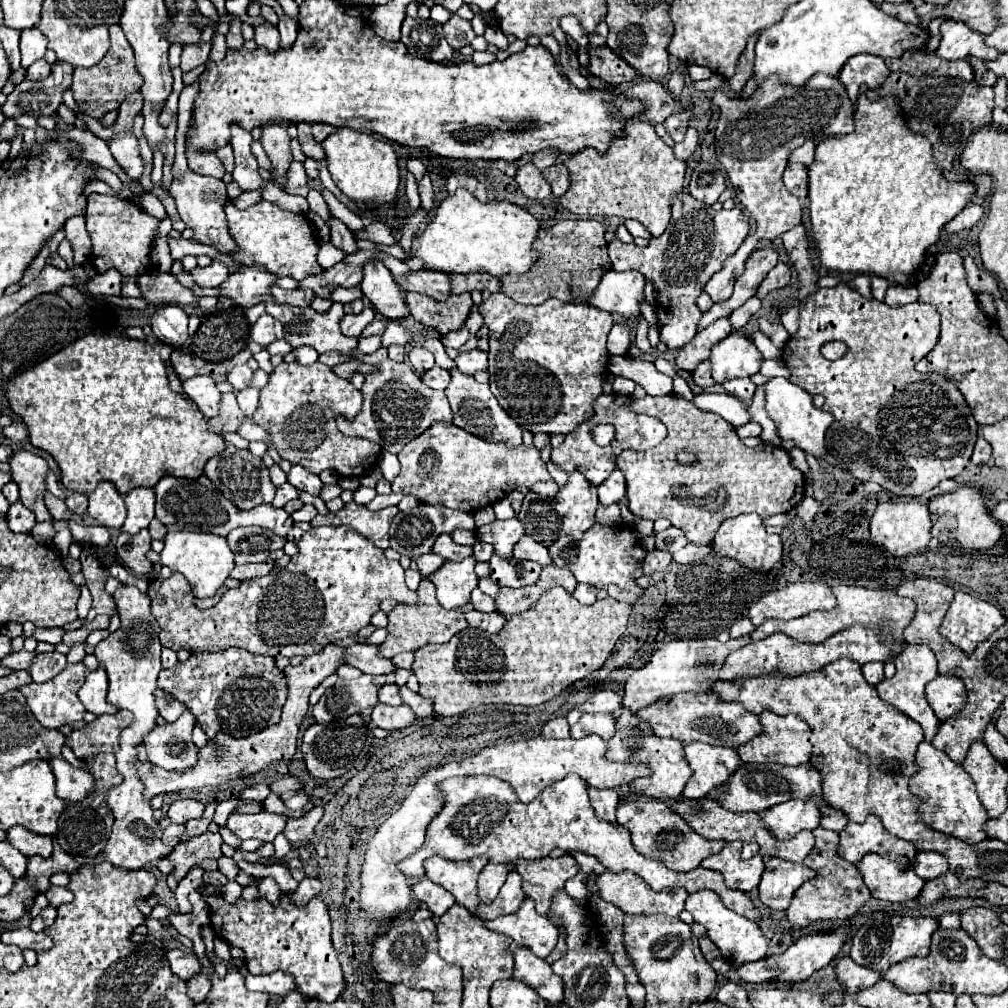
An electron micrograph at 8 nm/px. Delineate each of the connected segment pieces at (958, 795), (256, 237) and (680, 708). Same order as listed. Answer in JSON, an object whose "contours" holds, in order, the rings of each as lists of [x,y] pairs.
{"contours":[[[[921,742],[917,748],[919,772],[911,778],[911,792],[921,798],[921,816],[931,828],[957,836],[969,844],[977,844],[987,838],[983,824],[989,818],[983,808],[971,776],[963,770],[959,762],[953,762],[945,752],[933,748],[933,744]]],[[[233,202],[225,204],[229,234],[237,244],[237,250],[231,252],[231,258],[245,264],[257,266],[277,276],[291,276],[303,280],[309,274],[309,256],[317,254],[317,240],[309,238],[309,220],[303,214],[293,214],[281,208],[275,208],[271,202],[259,202],[247,210],[235,208]]],[[[679,694],[669,696],[663,700],[657,700],[655,704],[641,708],[637,712],[639,718],[647,720],[655,734],[659,736],[671,736],[677,740],[699,740],[711,746],[727,746],[727,748],[739,748],[747,742],[751,742],[755,736],[763,734],[763,726],[759,718],[751,712],[745,712],[743,706],[737,706],[737,702],[719,702],[713,694]]]]}

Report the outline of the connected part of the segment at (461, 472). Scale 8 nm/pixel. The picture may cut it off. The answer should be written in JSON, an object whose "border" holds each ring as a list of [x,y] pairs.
{"border":[[[435,422],[421,436],[411,440],[399,452],[401,472],[391,482],[393,492],[415,496],[423,504],[445,504],[447,508],[477,512],[519,486],[542,495],[553,497],[559,484],[547,472],[539,450],[535,446],[507,446],[505,442],[491,442],[475,436],[451,422]]]}

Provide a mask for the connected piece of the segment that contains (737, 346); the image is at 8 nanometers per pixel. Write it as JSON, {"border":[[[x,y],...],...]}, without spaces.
{"border":[[[733,332],[711,350],[709,360],[713,366],[713,380],[723,384],[725,380],[745,378],[759,372],[763,356],[743,332]]]}

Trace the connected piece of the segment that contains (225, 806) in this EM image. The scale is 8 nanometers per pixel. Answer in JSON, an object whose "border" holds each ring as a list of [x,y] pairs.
{"border":[[[232,797],[229,800],[221,802],[214,813],[213,821],[219,826],[226,826],[228,815],[230,815],[230,812],[232,810],[242,804],[244,804],[246,801],[243,799]]]}

